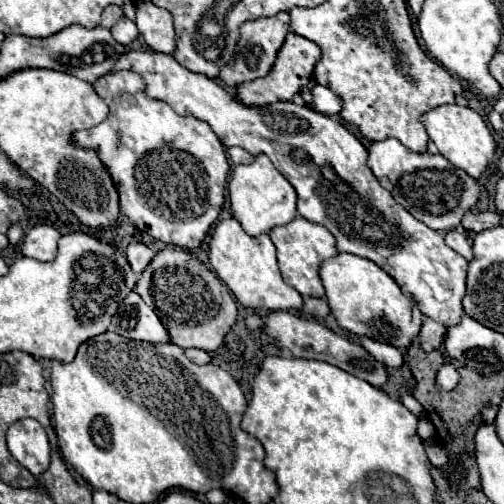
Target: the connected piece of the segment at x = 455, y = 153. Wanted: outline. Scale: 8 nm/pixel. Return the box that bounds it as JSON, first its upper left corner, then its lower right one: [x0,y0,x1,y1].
[422,104,498,178]

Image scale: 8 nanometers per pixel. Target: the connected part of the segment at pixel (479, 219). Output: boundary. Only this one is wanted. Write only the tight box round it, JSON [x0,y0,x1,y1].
[462,212,502,232]

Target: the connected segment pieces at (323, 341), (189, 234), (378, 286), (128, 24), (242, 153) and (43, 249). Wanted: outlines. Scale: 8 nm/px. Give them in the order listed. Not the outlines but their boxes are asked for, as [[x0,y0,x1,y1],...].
[[246,310,386,386],[72,72,230,250],[320,254,422,348],[110,16,138,46],[226,148,254,164],[22,224,60,262]]

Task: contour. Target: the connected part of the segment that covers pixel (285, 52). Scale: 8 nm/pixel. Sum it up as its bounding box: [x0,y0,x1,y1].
[236,32,322,106]

